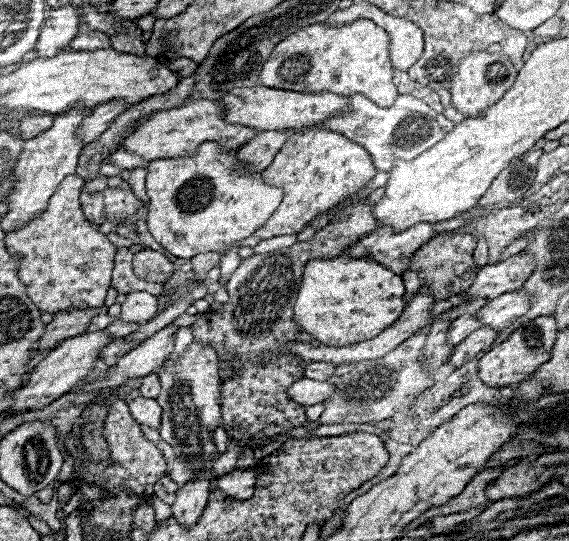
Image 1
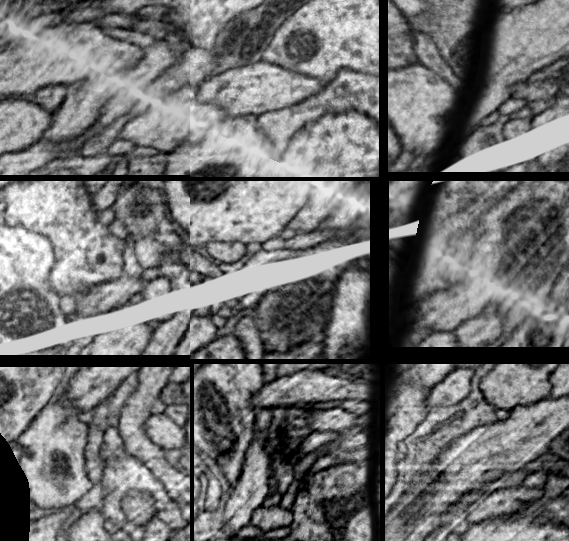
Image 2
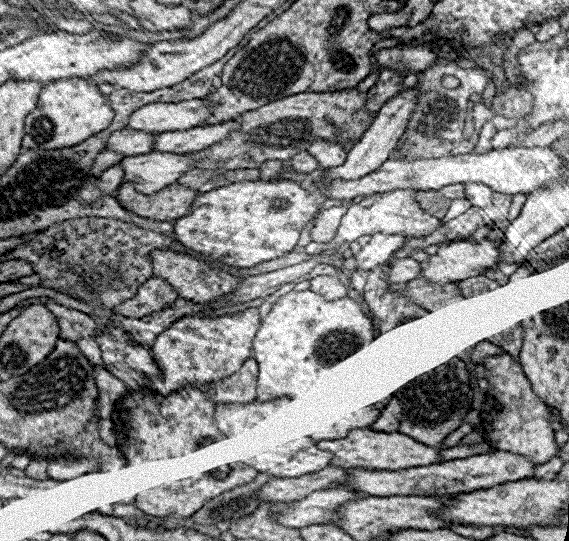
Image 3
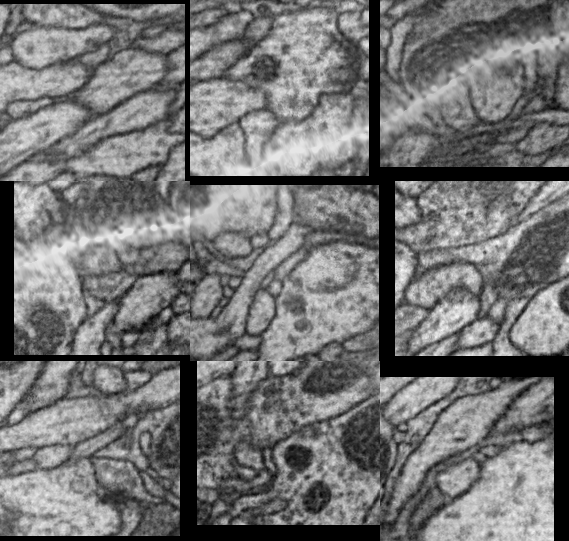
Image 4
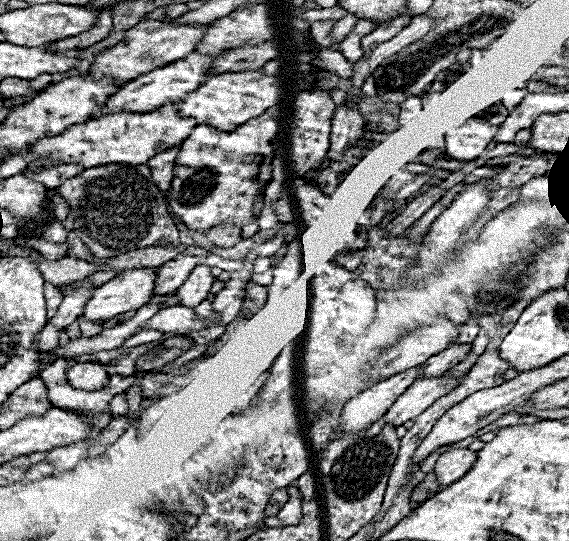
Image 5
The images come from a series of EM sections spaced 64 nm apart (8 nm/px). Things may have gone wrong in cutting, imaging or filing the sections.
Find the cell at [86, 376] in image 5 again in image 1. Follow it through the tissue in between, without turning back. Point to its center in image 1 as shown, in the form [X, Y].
[143, 410]

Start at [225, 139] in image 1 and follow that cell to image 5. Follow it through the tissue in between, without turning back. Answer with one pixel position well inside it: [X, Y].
[119, 139]

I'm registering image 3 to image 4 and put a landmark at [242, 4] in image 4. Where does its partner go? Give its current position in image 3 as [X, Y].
[224, 535]

